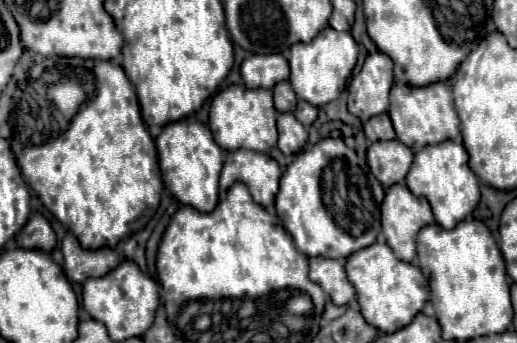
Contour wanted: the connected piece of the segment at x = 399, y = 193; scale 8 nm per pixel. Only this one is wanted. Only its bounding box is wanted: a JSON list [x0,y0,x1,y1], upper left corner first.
[382,184,434,262]

